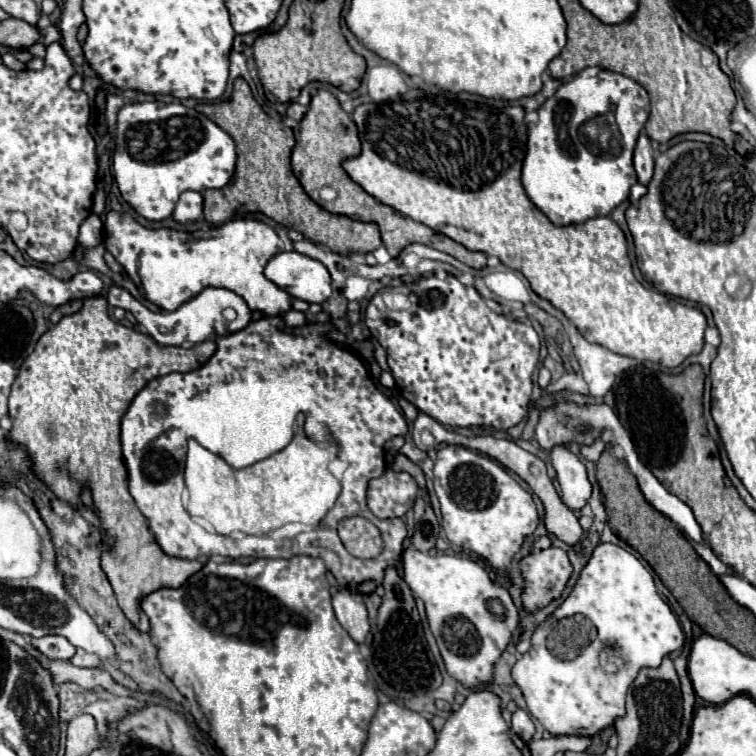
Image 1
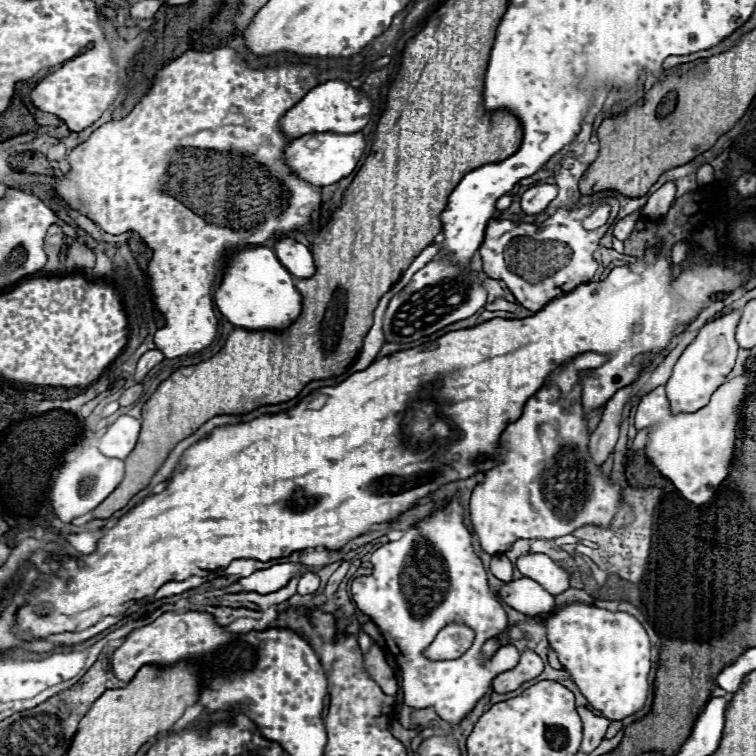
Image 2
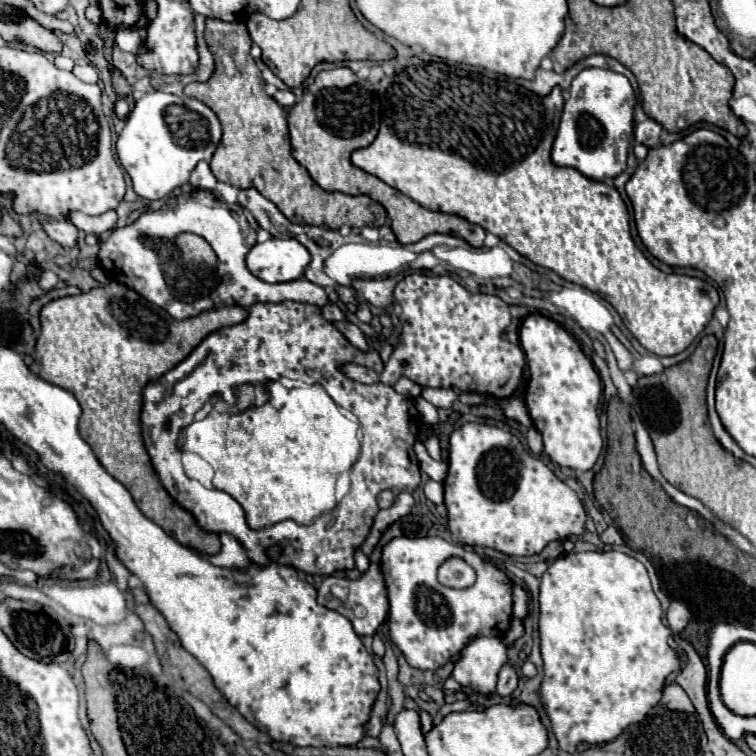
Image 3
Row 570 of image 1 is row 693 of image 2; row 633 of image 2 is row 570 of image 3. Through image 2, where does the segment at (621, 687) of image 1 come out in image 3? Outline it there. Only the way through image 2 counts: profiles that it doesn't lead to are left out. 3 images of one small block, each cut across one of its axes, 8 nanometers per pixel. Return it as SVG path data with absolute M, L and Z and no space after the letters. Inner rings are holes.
M610 550L610 552L580 552L580 554L570 552L566 556L556 558L548 566L548 570L540 578L540 648L542 648L542 660L544 660L544 680L542 680L542 686L540 686L540 694L542 694L542 700L546 704L546 712L550 716L552 730L554 730L562 750L574 752L580 742L588 742L588 744L610 742L616 736L620 736L626 726L640 722L650 712L650 708L654 708L654 704L658 704L658 700L662 696L666 676L670 672L678 670L678 666L680 666L680 660L678 660L676 652L668 646L668 638L670 638L670 632L662 624L660 602L652 592L648 572L632 556L616 552L616 550Z

